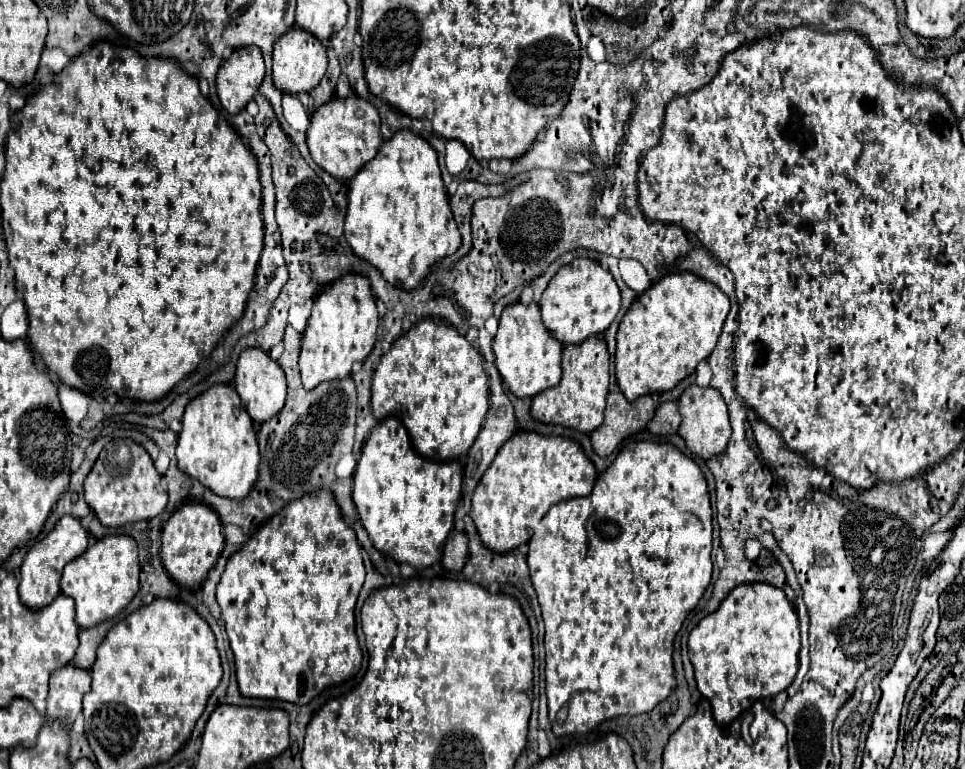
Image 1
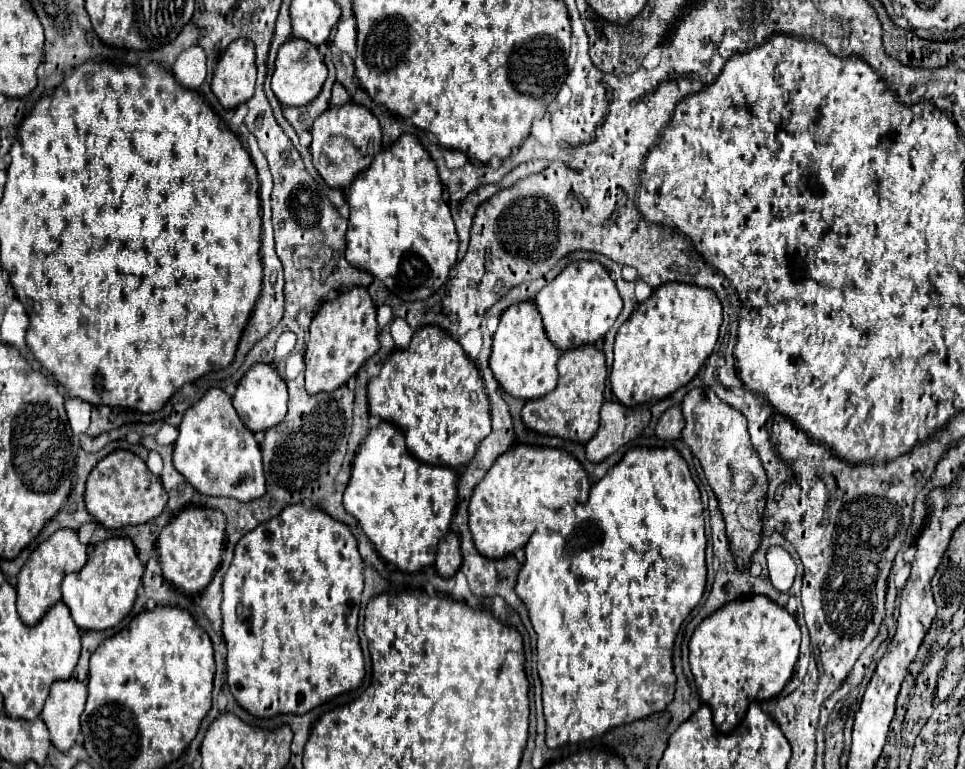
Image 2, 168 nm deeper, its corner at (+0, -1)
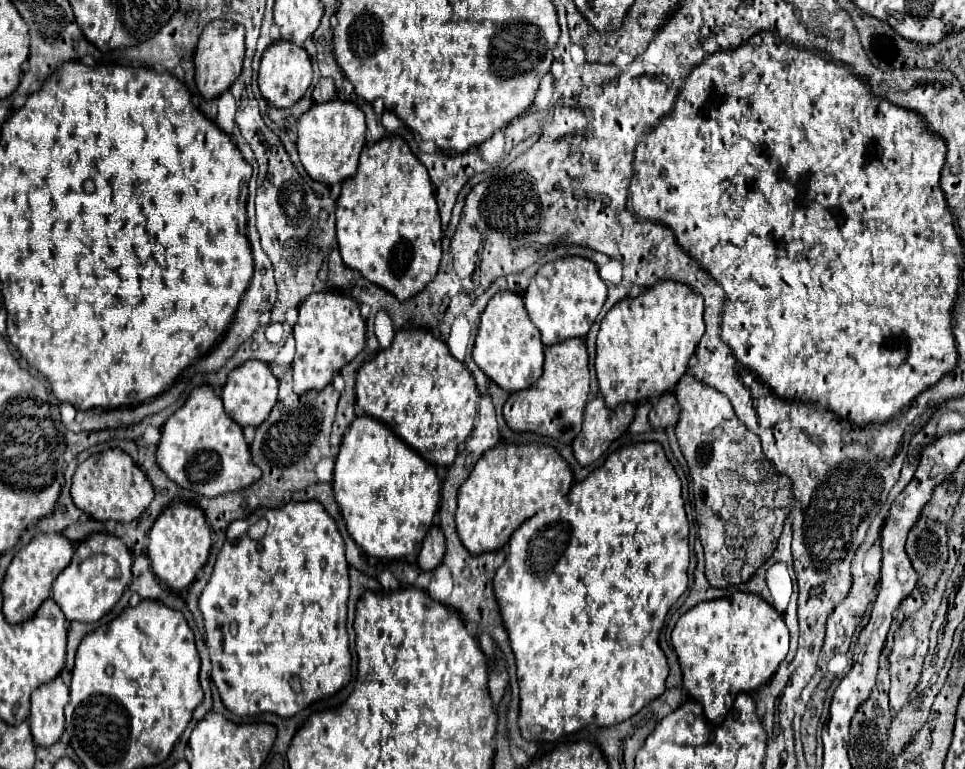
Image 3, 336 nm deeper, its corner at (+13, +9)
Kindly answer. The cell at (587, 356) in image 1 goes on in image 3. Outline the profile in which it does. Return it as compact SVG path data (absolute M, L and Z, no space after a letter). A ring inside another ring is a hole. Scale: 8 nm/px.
M570 338L558 346L546 346L544 374L540 380L522 390L512 392L504 404L504 420L516 432L536 432L570 444L582 430L582 412L590 392L588 352L582 338Z

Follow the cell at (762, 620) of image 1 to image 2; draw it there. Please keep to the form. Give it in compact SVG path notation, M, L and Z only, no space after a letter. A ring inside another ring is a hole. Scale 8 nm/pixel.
M767 596L733 600L723 608L719 608L717 612L713 612L711 616L707 616L695 628L689 640L691 672L699 688L699 696L711 708L713 722L721 732L731 732L747 714L751 702L775 698L785 688L785 684L793 676L793 668L799 656L799 644L801 644L801 632L795 616L789 614L779 604L775 604L773 600L767 600Z

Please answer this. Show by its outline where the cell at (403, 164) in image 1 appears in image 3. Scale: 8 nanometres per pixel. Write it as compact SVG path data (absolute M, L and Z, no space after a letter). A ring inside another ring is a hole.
M398 134L364 146L358 172L342 182L342 194L336 204L336 238L340 256L348 268L362 272L366 280L392 292L398 300L406 300L418 294L426 284L436 278L442 258L442 228L434 188L430 176L426 174L426 168Z

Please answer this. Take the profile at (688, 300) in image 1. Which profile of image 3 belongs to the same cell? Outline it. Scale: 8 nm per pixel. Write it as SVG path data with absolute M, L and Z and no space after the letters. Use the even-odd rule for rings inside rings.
M662 280L636 298L624 298L600 322L596 376L606 406L642 402L672 390L704 336L704 298L688 284Z

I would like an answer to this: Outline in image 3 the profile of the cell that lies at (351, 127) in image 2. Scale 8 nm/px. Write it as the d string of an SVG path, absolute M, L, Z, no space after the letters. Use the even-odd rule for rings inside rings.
M328 100L314 104L302 118L298 120L298 154L300 162L304 164L306 172L322 184L338 184L346 178L356 174L358 168L358 156L364 148L364 134L366 134L366 122L364 112L350 100Z

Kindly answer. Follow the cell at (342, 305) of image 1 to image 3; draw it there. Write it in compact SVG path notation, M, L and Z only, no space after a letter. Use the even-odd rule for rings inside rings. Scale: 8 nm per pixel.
M318 292L310 294L302 302L298 322L294 324L296 356L292 362L294 390L298 394L308 390L322 390L332 382L332 376L346 366L366 346L366 324L360 316L360 306L354 298L340 292Z

